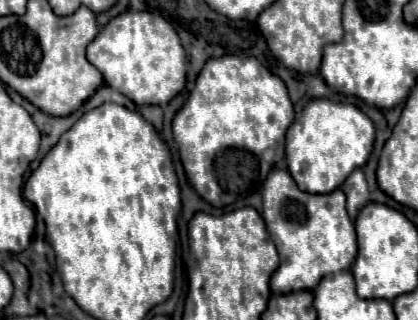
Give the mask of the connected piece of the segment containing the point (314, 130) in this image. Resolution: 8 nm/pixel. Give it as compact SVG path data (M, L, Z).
M315 98L303 108L299 122L293 126L287 130L287 168L297 186L301 186L301 190L309 190L311 194L327 194L329 190L339 188L355 168L365 166L373 150L373 122L353 104Z

